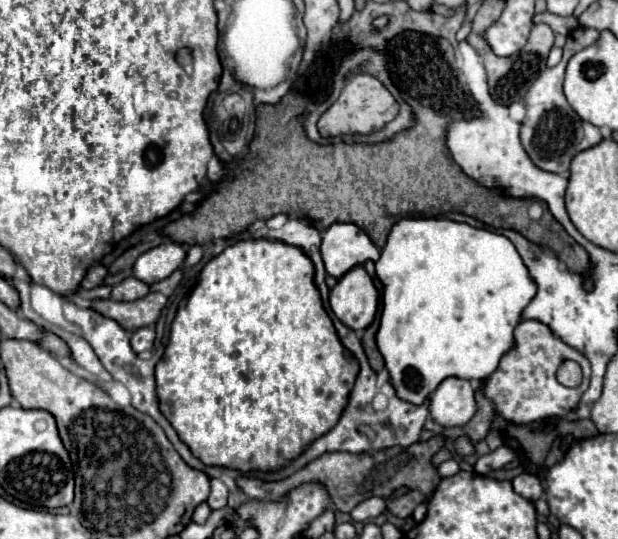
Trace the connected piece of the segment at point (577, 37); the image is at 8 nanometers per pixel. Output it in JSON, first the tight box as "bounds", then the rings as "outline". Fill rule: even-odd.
{"bounds":[520,26,602,174],"outline":[[[578,26],[576,30],[572,30],[568,34],[568,42],[564,46],[564,56],[560,60],[558,66],[544,70],[544,74],[540,74],[540,78],[532,84],[532,88],[526,94],[526,118],[522,120],[522,130],[520,130],[520,138],[522,138],[522,146],[528,152],[528,156],[532,158],[532,162],[546,170],[546,172],[556,172],[562,174],[564,170],[568,170],[570,160],[574,158],[574,154],[578,154],[580,150],[586,150],[594,144],[598,144],[602,140],[602,134],[596,126],[592,126],[590,122],[584,122],[568,104],[562,92],[562,82],[564,82],[564,68],[566,62],[572,54],[576,54],[576,50],[582,50],[584,46],[590,46],[592,42],[596,42],[598,38],[598,30],[592,28],[584,28]]]}

